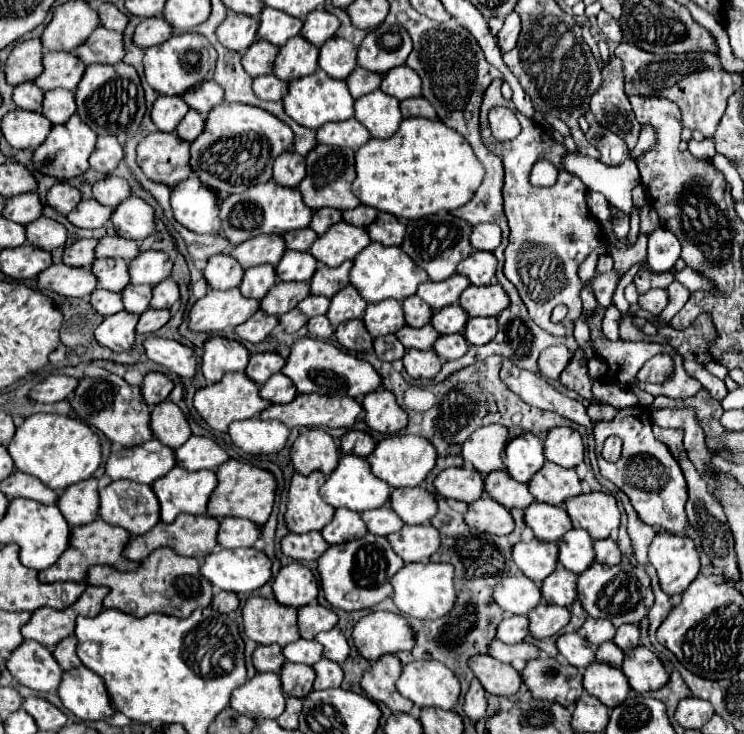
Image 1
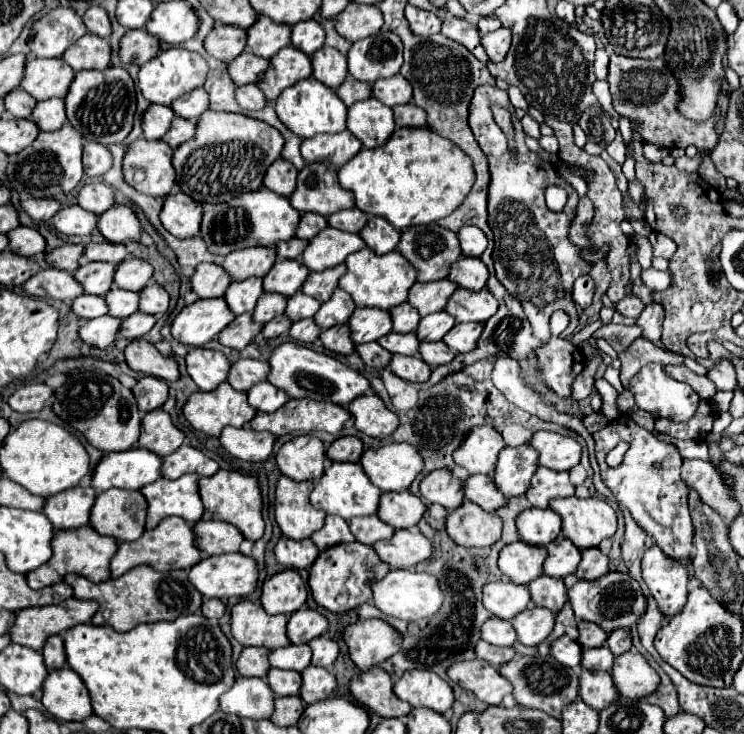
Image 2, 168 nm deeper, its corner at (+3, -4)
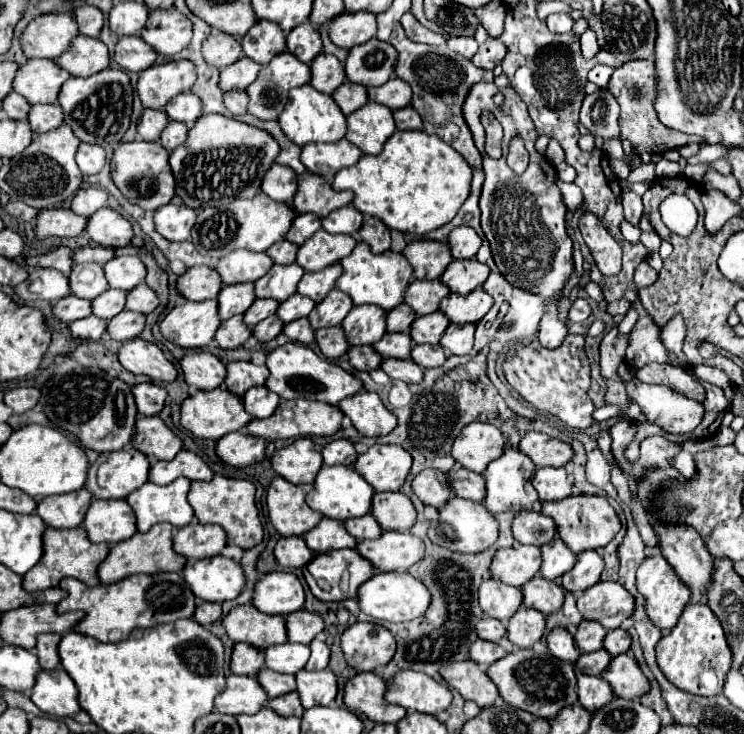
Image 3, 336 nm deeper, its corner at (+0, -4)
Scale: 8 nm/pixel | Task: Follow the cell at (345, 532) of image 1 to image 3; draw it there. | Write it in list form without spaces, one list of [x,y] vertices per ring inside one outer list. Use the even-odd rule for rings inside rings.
[[[322,518],[316,528],[304,534],[304,540],[314,554],[356,546],[356,538],[352,538],[346,532],[344,524],[338,520],[330,520],[330,518]]]

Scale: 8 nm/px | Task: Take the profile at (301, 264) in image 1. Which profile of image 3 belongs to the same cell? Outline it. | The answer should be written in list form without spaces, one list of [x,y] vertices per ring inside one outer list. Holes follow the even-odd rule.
[[[298,264],[272,266],[262,278],[254,282],[256,298],[272,298],[276,302],[284,302],[286,298],[296,294],[296,286],[302,274],[304,270]]]

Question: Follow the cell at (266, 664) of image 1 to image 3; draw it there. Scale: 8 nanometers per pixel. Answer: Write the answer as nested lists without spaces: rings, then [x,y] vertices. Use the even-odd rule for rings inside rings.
[[[234,644],[232,650],[232,660],[230,660],[230,670],[234,674],[244,674],[244,676],[256,676],[258,670],[264,666],[264,652],[250,646],[250,644]]]

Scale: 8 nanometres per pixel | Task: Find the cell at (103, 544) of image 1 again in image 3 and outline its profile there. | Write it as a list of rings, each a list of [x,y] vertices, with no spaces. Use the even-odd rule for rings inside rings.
[[[82,526],[70,528],[70,530],[46,528],[42,534],[42,544],[44,544],[44,554],[42,554],[40,562],[24,574],[24,580],[22,580],[24,590],[40,592],[46,588],[54,588],[66,576],[76,578],[76,580],[84,582],[86,586],[98,586],[100,584],[100,580],[96,576],[96,568],[106,558],[110,548],[108,548],[108,544],[92,544]]]

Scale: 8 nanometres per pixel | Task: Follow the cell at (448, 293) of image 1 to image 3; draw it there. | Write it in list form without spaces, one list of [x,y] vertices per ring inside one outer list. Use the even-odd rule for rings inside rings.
[[[412,280],[404,292],[404,302],[416,312],[416,316],[426,316],[436,312],[440,300],[448,294],[448,286],[440,280]]]

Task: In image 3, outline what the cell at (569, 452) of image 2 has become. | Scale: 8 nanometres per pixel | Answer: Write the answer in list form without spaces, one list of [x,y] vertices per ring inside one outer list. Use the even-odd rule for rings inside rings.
[[[526,432],[518,444],[518,450],[532,458],[536,468],[542,466],[564,466],[572,460],[572,448],[556,438],[550,438],[542,432]]]

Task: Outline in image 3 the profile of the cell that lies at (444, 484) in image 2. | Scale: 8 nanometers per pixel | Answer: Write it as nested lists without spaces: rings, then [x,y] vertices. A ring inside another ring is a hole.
[[[422,470],[414,480],[412,480],[412,490],[414,494],[428,506],[434,506],[434,508],[442,508],[450,496],[452,496],[452,490],[450,490],[450,484],[446,480],[446,474],[440,472],[440,470]]]

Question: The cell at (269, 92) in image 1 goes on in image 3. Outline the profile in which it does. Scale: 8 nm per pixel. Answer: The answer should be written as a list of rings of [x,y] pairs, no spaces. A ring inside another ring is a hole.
[[[234,90],[234,92],[226,92],[224,94],[224,106],[228,108],[228,112],[232,116],[240,116],[246,114],[246,106],[248,106],[248,94],[242,90]]]

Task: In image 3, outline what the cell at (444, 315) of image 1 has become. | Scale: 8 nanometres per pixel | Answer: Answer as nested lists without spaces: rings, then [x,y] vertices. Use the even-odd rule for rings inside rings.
[[[438,310],[428,316],[416,318],[416,322],[410,326],[410,338],[414,344],[438,344],[440,336],[448,328],[450,320]]]

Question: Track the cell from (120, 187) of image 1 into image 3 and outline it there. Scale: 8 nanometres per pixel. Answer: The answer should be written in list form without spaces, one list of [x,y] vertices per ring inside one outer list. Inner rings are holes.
[[[80,188],[72,200],[72,212],[90,218],[96,210],[106,206],[108,194],[102,188]]]

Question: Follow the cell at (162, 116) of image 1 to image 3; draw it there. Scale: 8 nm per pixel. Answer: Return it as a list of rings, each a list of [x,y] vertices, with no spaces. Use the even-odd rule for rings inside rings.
[[[144,110],[138,120],[136,134],[140,140],[156,142],[160,138],[160,130],[166,128],[166,124],[168,124],[168,120],[166,120],[164,110]]]

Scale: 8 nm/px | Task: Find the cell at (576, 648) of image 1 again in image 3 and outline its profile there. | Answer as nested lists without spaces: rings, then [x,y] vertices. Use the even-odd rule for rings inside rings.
[[[554,628],[554,630],[546,636],[546,642],[548,642],[550,652],[552,652],[556,658],[560,658],[560,660],[574,662],[574,660],[580,656],[580,650],[576,648],[574,638],[572,638],[564,628]]]

